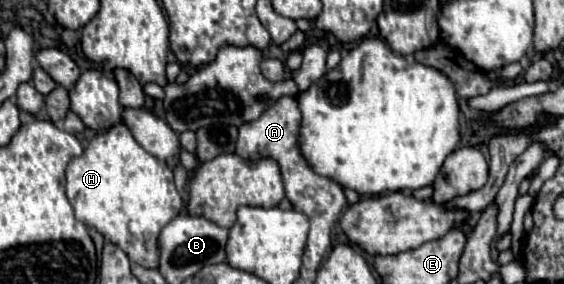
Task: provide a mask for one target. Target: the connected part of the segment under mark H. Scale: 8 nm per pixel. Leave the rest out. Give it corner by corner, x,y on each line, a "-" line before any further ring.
115,124
107,132
97,134
89,142
85,152
67,164
67,198
79,222
83,220
87,226
93,226
99,234
103,234
103,238
117,244
129,256
131,262
147,268
157,268
159,262
159,248
157,248
159,230
167,222
171,222
181,212
183,206
183,200
173,184
171,168
163,160
147,154
135,142
133,134
127,130
125,124

